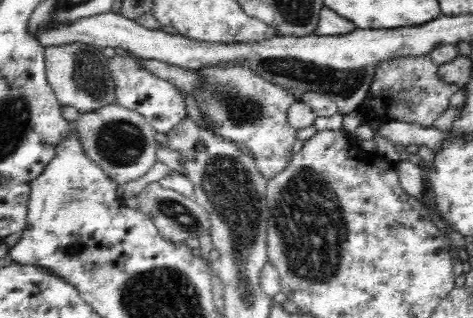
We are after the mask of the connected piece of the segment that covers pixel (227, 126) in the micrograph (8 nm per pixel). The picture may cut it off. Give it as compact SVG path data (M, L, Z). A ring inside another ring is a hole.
M208 65L193 70L203 81L193 94L195 106L209 130L222 138L242 143L252 153L256 168L268 181L287 168L292 158L292 146L296 129L288 123L288 108L296 97L280 85L274 84L241 66L208 68Z

